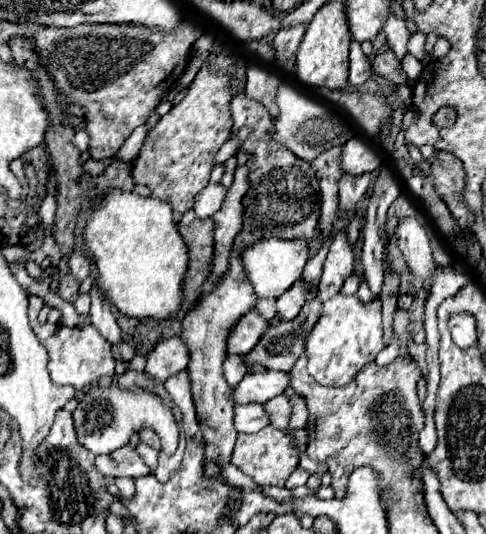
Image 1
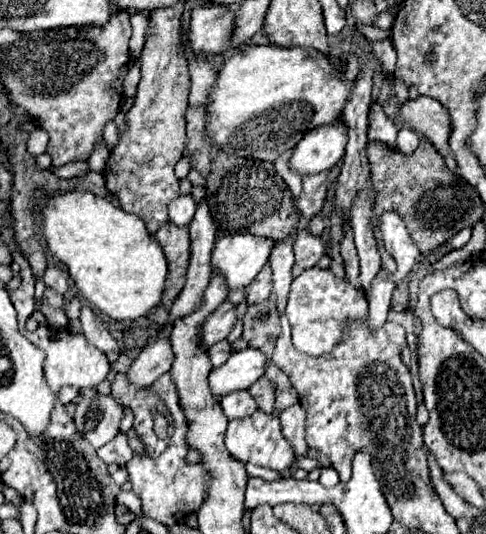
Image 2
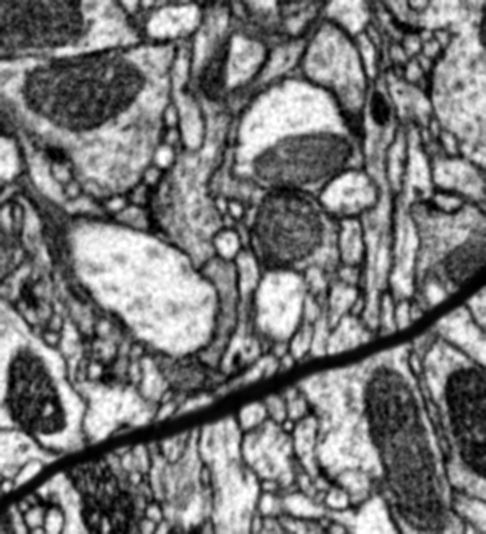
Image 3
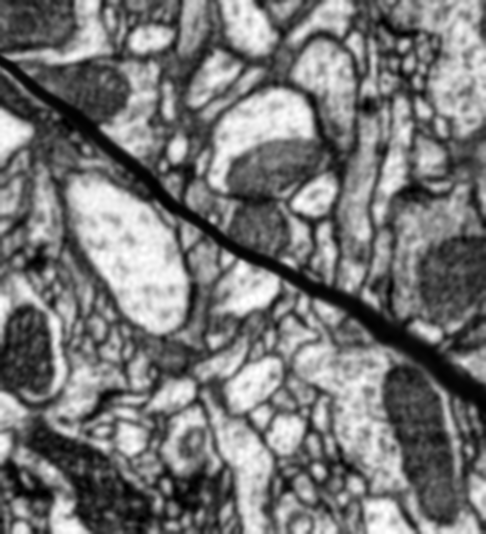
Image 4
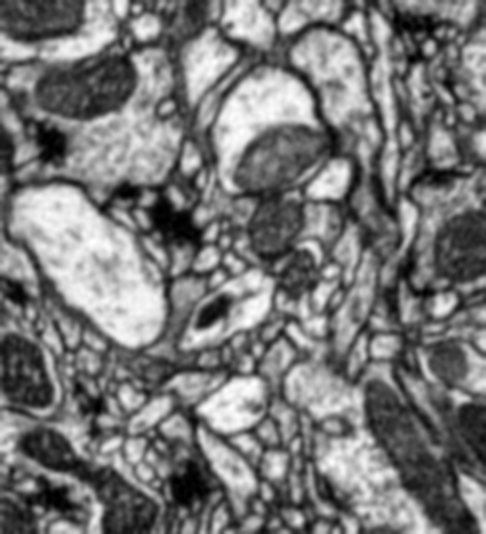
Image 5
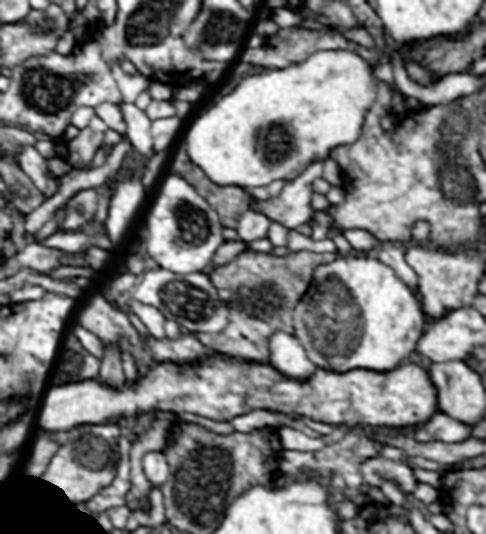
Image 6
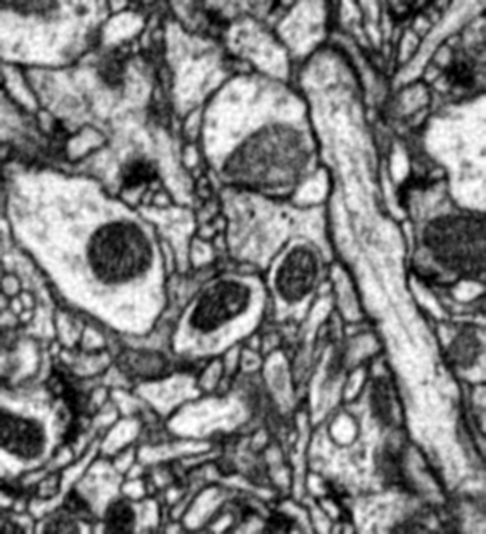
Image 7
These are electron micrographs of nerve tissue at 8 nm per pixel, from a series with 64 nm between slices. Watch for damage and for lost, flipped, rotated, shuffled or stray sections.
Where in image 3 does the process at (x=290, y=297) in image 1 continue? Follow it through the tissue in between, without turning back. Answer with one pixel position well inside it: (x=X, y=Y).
(x=302, y=343)

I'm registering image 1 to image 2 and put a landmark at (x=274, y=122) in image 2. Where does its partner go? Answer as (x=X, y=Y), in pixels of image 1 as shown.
(x=321, y=125)

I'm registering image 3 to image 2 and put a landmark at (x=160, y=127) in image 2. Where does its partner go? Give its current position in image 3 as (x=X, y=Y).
(x=198, y=157)

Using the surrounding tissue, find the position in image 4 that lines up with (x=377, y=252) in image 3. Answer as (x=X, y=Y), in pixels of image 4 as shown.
(x=349, y=252)

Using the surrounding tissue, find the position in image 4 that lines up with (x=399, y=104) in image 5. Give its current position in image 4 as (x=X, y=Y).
(x=380, y=116)

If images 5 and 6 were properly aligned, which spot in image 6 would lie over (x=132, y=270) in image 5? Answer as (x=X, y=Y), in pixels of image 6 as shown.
(x=267, y=160)

